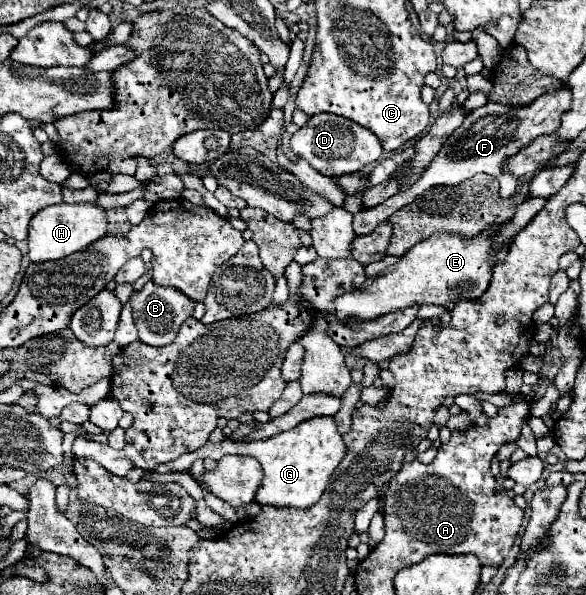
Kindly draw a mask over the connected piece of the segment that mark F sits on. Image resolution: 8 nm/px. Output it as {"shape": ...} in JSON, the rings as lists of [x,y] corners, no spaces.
{"shape":[[[564,85],[562,89],[558,89],[554,93],[544,93],[544,97],[538,97],[532,103],[522,105],[522,107],[488,101],[484,107],[472,111],[464,119],[464,123],[446,139],[446,145],[442,145],[442,149],[438,151],[438,157],[434,157],[434,161],[428,165],[426,173],[422,173],[422,177],[410,189],[400,191],[398,195],[386,199],[382,205],[378,205],[374,209],[360,211],[354,215],[356,235],[370,233],[380,221],[394,215],[400,207],[404,207],[408,201],[414,201],[420,193],[424,193],[430,187],[458,185],[460,181],[464,181],[464,173],[482,171],[482,173],[496,175],[496,179],[500,181],[500,195],[512,197],[518,179],[510,177],[502,169],[502,165],[506,163],[506,157],[510,157],[510,153],[518,153],[518,149],[524,149],[526,145],[530,145],[530,141],[534,141],[534,137],[556,133],[560,115],[566,113],[566,109],[570,109],[570,87],[568,85]]]}

